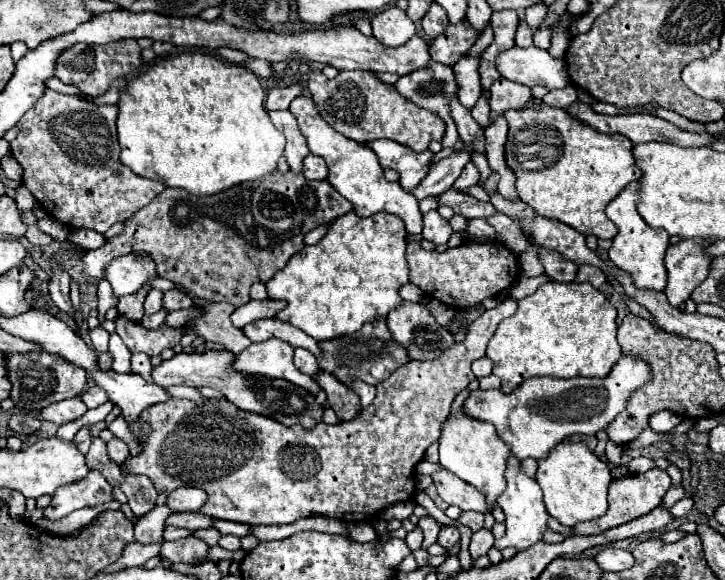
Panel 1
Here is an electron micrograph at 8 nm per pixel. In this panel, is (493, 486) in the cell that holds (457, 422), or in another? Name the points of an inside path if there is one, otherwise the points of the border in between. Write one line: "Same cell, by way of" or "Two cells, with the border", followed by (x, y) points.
Same cell, by way of (486, 468)

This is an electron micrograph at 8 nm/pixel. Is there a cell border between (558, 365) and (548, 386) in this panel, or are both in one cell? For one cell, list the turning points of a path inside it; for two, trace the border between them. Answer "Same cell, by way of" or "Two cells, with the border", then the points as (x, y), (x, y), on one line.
Two cells, with the border (501, 389), (502, 393), (512, 393), (525, 380), (534, 377), (550, 376), (560, 379), (580, 377), (606, 378), (610, 374), (612, 367), (622, 356)

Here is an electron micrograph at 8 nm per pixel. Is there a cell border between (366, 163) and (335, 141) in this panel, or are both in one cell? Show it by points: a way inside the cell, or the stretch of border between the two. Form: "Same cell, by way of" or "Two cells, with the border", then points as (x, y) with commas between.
Same cell, by way of (350, 155)

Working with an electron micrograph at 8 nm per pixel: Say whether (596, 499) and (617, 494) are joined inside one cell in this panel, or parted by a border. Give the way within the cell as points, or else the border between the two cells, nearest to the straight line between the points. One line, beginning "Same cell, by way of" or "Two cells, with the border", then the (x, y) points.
Two cells, with the border (572, 527), (580, 524), (582, 521), (589, 521), (590, 519), (597, 518), (597, 516), (602, 516), (608, 510), (608, 487), (613, 480)

